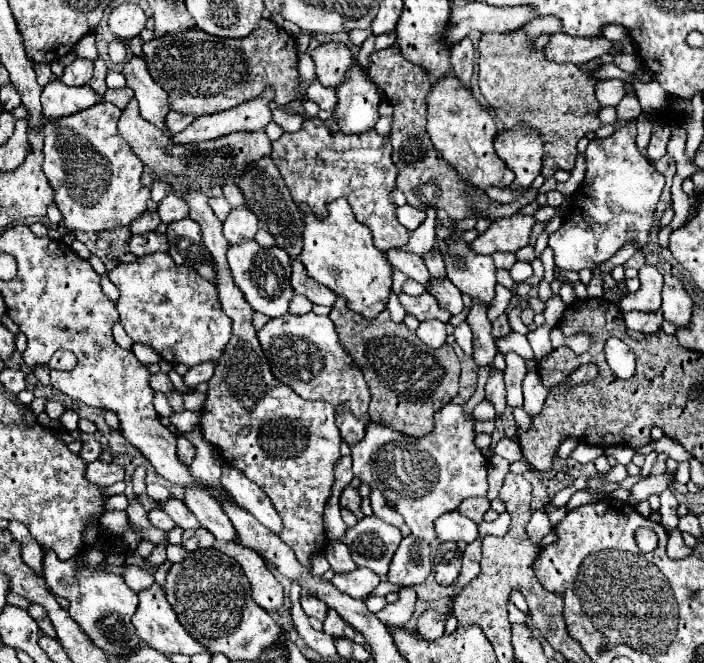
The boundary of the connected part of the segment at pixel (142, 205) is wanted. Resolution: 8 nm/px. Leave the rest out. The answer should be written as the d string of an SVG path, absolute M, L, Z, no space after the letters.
M110 102L96 104L92 108L80 110L72 116L64 116L60 120L52 120L44 124L44 164L42 170L54 188L54 202L58 204L64 224L72 230L84 230L84 232L100 232L100 230L110 230L116 226L130 226L130 222L140 216L146 210L146 202L150 198L150 190L142 184L142 172L144 164L140 158L128 148L128 142L118 134L118 118L122 110L116 108Z

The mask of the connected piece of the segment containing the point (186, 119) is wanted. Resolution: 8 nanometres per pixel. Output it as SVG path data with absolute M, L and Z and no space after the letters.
M170 112L170 114L166 116L166 124L168 124L170 134L178 134L178 132L182 132L186 126L190 126L190 124L192 124L192 120L194 120L194 118L196 118L196 116L192 116L192 114Z

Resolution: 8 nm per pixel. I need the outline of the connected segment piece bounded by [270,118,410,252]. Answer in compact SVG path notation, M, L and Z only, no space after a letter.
M312 118L306 120L298 132L284 132L278 140L274 140L270 158L280 170L294 202L306 204L320 220L328 214L326 206L346 192L346 200L352 206L354 216L372 230L374 244L386 252L410 238L410 232L398 222L396 206L390 200L390 194L396 190L398 176L390 154L390 136L382 136L374 128L366 134L346 136L340 132L336 118Z

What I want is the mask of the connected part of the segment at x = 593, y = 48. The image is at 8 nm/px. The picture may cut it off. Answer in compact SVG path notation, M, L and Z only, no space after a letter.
M552 34L548 44L544 46L546 60L552 62L572 62L584 64L592 58L608 54L612 44L606 38L574 38L568 34Z

